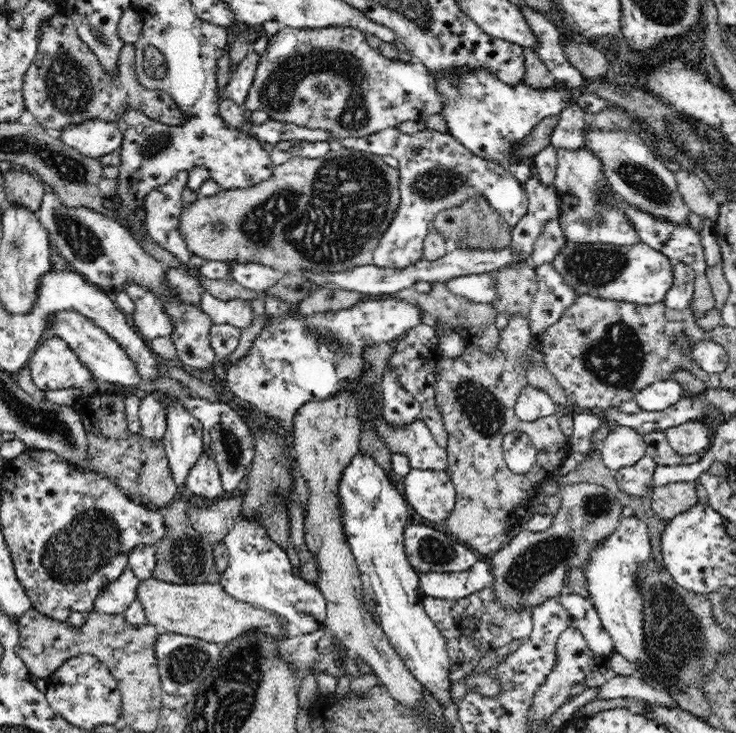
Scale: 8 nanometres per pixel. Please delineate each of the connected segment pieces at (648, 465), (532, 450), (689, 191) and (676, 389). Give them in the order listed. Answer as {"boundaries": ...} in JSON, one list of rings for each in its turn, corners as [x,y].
{"boundaries":[[[[644,455],[636,464],[614,471],[614,476],[628,497],[646,497],[653,492],[651,477],[656,467],[652,457]]],[[[512,430],[502,438],[502,450],[505,463],[515,473],[532,470],[537,460],[537,449],[528,435],[521,430]]],[[[679,170],[674,172],[678,190],[688,209],[696,215],[715,222],[719,216],[720,206],[711,198],[707,186],[694,172]]],[[[672,378],[670,380],[659,380],[649,387],[643,388],[634,395],[634,400],[641,410],[656,412],[670,408],[682,397],[682,385]]]]}

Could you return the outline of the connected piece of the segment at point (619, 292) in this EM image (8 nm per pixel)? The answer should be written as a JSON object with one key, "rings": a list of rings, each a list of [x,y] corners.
{"rings":[[[567,241],[552,263],[565,281],[578,290],[578,297],[590,295],[632,304],[656,304],[664,301],[674,282],[674,266],[670,258],[642,242],[616,245]]]}

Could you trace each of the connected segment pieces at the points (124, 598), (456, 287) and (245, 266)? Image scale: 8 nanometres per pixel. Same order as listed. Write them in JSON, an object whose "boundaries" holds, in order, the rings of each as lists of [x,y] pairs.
{"boundaries":[[[[129,565],[118,576],[118,580],[108,582],[106,588],[98,595],[94,610],[106,613],[123,613],[131,602],[137,599],[137,588],[140,580],[134,576]]],[[[493,272],[492,274],[476,274],[451,279],[447,288],[457,296],[462,296],[477,303],[491,303],[496,296]]],[[[230,261],[225,263],[230,266],[232,279],[238,281],[242,287],[253,291],[262,292],[270,286],[275,286],[281,277],[280,272],[262,267],[258,263],[231,263]]]]}

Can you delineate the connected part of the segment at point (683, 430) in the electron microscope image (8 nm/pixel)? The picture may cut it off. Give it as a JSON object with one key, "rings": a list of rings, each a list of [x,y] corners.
{"rings":[[[686,421],[665,430],[669,445],[680,455],[704,453],[710,446],[712,427],[706,421]]]}

